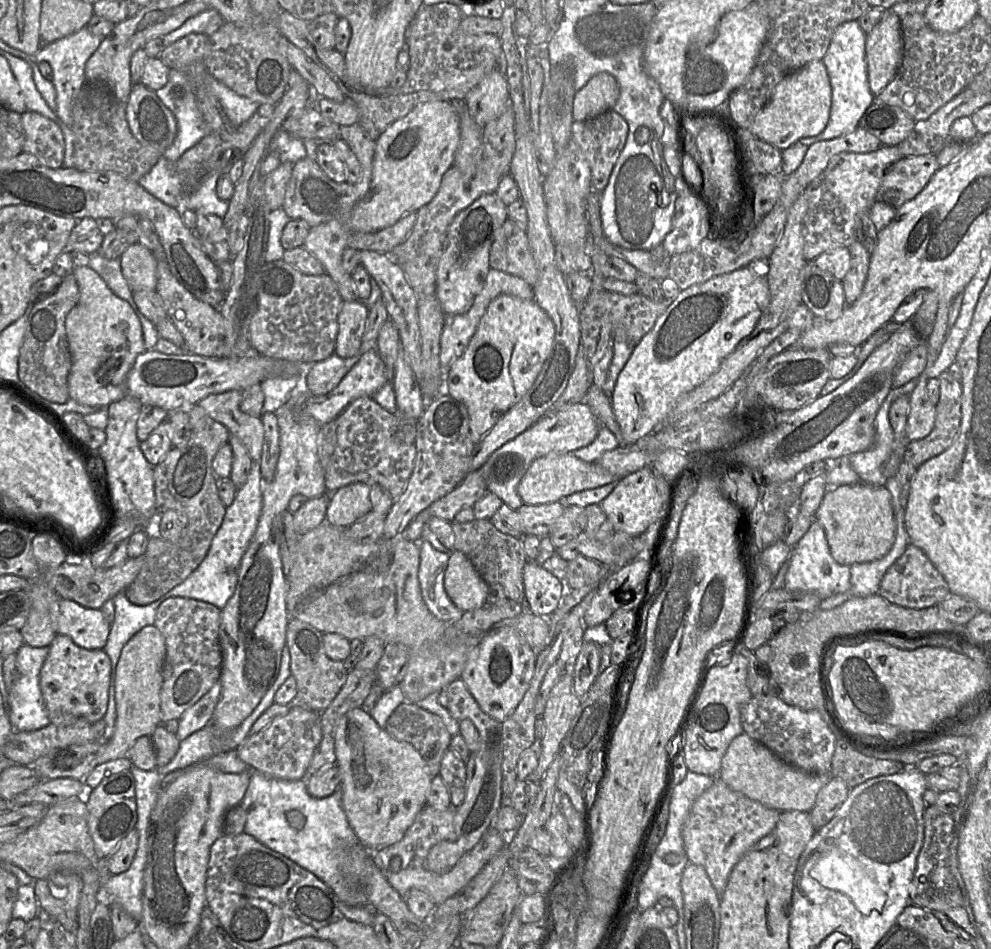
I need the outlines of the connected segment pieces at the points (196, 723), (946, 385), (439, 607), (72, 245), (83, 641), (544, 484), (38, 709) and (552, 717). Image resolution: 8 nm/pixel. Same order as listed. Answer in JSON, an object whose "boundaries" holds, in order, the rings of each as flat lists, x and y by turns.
{"boundaries":[[[220,679,192,707,184,711,179,719,177,738,182,741,212,722,214,710,221,696]],[[942,372,940,381,940,399,936,405,935,424,928,436,909,441,903,460,917,469,927,460,950,448,958,437,962,419,962,383]],[[421,539,418,580,422,598,429,611,442,621,458,621,464,611,449,598,444,588,444,576,450,552,435,549,430,542]],[[93,218,78,220,66,244,66,251,78,251,91,254,99,251,104,240,105,228,102,223]],[[59,599,57,634,69,636,79,647,103,649,111,624,100,609,85,608,68,599]],[[550,453,531,463,517,487,517,492,523,503,538,505,555,503,562,497,614,481,618,481,616,477,597,463,583,461,572,453]],[[23,644,16,652,16,665,20,678,8,692,7,712,14,731,35,731,47,727,49,719,40,688,40,670,49,653,49,647,31,647]],[[559,676,559,681,553,687,542,718,546,732,541,740,541,754,536,770,527,778,534,783,540,783,555,756,562,749,562,741,567,735,573,719,581,706,580,699,573,689,573,676]]]}

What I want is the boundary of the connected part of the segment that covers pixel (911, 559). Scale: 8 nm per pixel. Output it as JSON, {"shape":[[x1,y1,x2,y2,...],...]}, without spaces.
{"shape":[[909,544,903,555,885,573,878,594,904,608,924,609,940,604,951,592,944,577,926,554,913,544]]}

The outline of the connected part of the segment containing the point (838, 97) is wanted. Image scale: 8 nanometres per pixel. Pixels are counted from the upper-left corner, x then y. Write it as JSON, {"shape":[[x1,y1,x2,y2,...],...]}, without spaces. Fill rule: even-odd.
{"shape":[[858,20,847,21,835,29,830,46,822,59,832,88,830,118,826,128,820,134,801,138,798,141,800,144,809,147,816,142,852,132,858,127,860,119,875,98,868,82,865,45,866,33,862,30]]}

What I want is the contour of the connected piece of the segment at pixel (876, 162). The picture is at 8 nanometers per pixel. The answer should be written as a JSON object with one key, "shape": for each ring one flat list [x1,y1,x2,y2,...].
{"shape":[[881,145,873,152,842,152,831,158,825,170,805,189,808,210,804,219,803,254,808,262,826,251,848,248,857,240,858,215,870,210,885,170,903,157,897,145]]}

